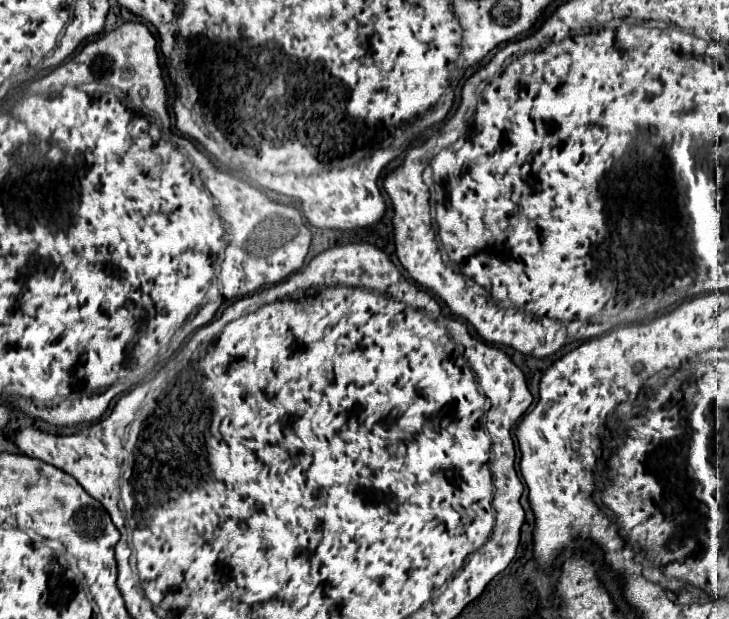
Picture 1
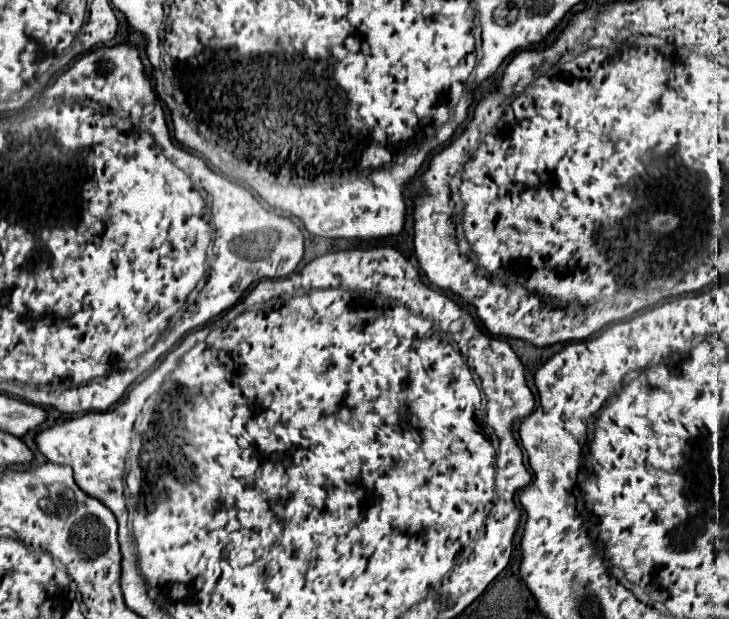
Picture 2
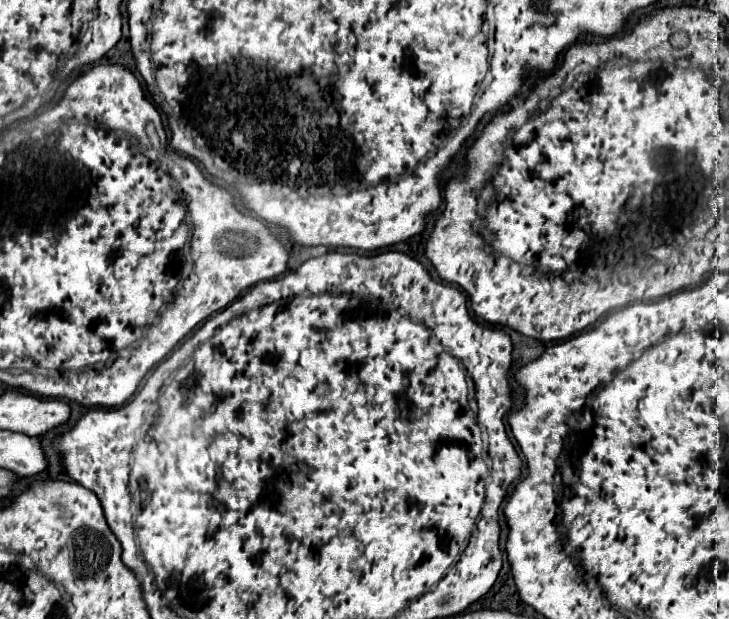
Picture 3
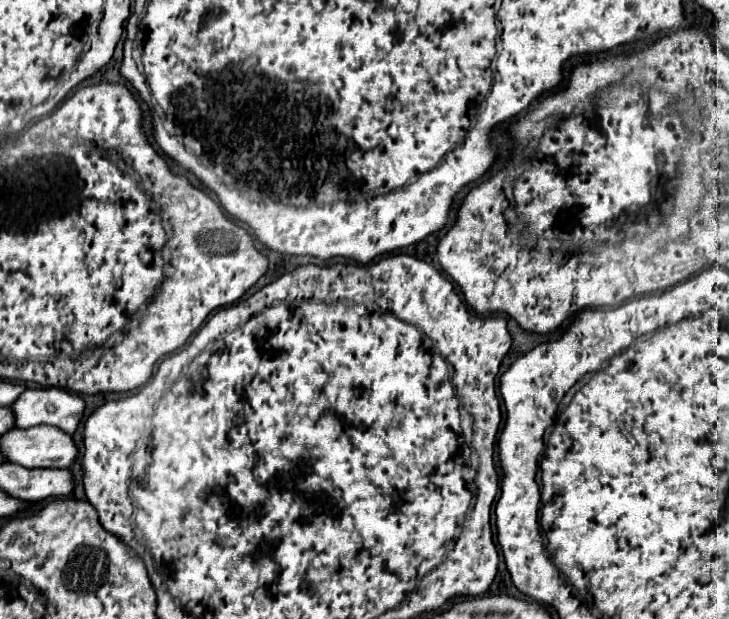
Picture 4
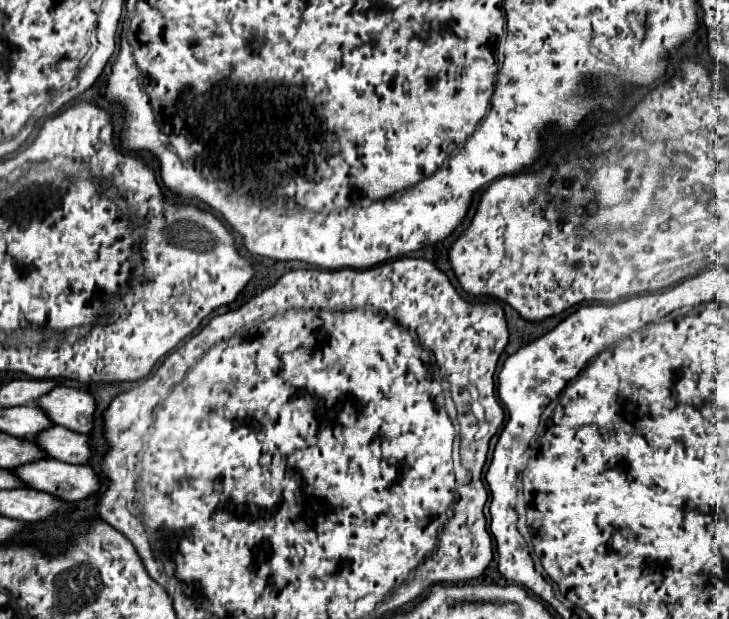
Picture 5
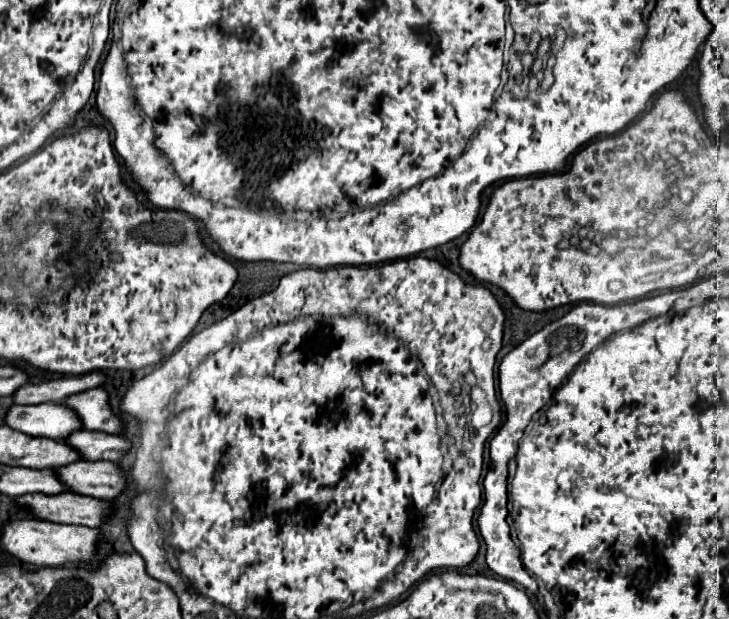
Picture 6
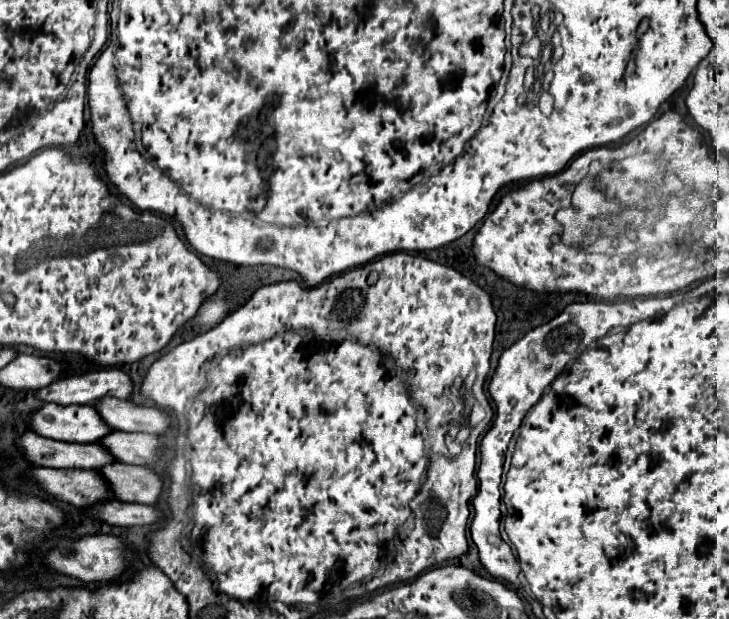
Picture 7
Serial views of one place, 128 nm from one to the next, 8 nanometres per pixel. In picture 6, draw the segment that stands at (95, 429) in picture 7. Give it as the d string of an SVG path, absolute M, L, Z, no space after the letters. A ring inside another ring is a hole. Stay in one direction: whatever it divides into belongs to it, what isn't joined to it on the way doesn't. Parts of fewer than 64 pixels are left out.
M44 402L36 406L12 406L6 424L12 430L20 430L32 436L44 436L58 442L64 442L72 432L82 428L78 414L66 404Z

